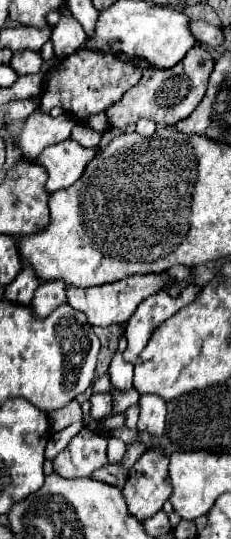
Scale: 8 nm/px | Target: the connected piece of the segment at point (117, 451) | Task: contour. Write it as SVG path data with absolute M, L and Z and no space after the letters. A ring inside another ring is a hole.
M111 437L107 449L109 449L109 451L107 451L107 453L109 453L109 455L107 455L107 457L109 457L107 461L109 461L109 463L119 463L121 457L123 457L123 453L125 453L125 443L123 443L121 439Z

